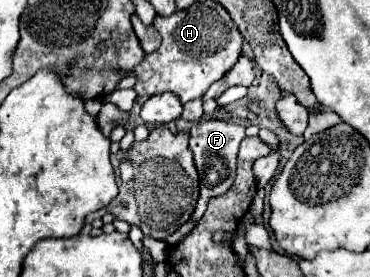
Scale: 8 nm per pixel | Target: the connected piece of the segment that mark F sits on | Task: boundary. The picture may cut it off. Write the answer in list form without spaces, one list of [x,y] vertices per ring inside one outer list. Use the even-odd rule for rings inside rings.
[[[202,120],[190,128],[190,150],[194,154],[196,170],[200,172],[200,198],[192,214],[192,220],[200,220],[206,212],[208,200],[228,192],[228,188],[232,186],[236,176],[236,154],[244,138],[244,130],[244,126],[238,126],[230,120]]]

